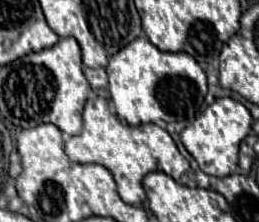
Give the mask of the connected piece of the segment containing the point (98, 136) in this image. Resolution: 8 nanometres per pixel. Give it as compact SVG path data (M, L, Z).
M91 96L85 104L83 112L83 132L71 136L65 144L65 152L71 162L75 164L101 164L105 166L117 184L117 192L125 204L141 204L146 198L143 179L149 172L161 170L171 178L179 180L181 174L189 170L189 162L177 150L173 138L167 130L159 128L157 124L141 124L129 126L123 124L109 108L105 108L105 98Z

